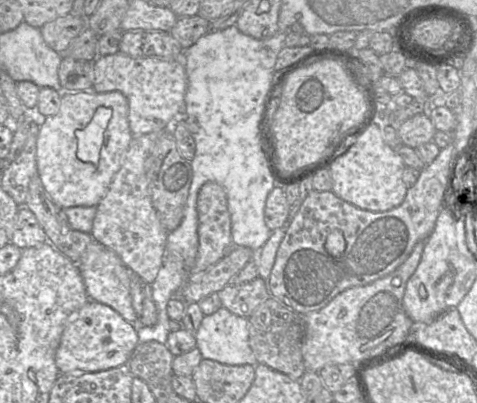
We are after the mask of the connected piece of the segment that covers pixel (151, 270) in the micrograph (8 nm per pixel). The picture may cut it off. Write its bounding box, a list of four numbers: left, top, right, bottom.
[90,132,169,284]

